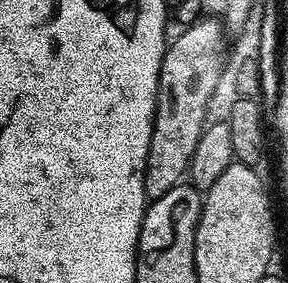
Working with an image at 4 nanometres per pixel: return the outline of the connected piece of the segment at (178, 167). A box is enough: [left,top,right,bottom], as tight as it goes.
[143,17,225,200]

